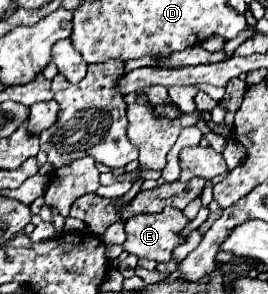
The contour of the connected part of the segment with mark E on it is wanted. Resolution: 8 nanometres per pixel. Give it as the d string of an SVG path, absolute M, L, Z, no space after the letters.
M165 208L159 214L133 216L125 222L127 240L123 242L123 250L139 258L167 262L171 260L173 248L183 242L179 230L185 228L187 222L189 220L177 208Z

